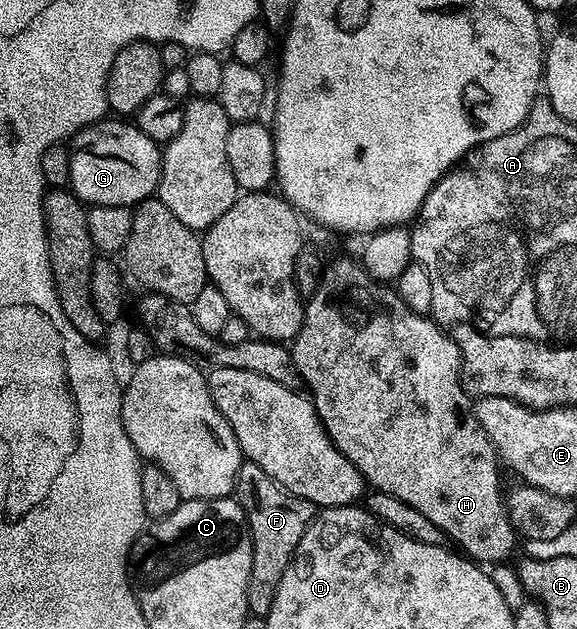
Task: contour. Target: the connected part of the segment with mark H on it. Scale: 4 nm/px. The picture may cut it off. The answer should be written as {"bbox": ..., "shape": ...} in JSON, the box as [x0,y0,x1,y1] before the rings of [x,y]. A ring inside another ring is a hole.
{"bbox":[290,259,518,565],"shape":[[[340,259],[337,263],[329,262],[322,272],[318,286],[311,292],[311,295],[312,300],[309,298],[304,308],[304,324],[295,339],[291,340],[290,350],[303,386],[315,405],[318,417],[332,444],[360,470],[361,477],[372,491],[380,491],[384,495],[398,497],[398,501],[410,505],[410,509],[418,509],[418,513],[423,513],[429,521],[434,521],[434,525],[438,525],[438,529],[442,529],[445,537],[449,540],[453,539],[457,543],[455,546],[467,558],[479,561],[484,565],[503,564],[507,560],[504,558],[515,549],[518,536],[515,529],[512,528],[512,523],[508,520],[506,505],[502,500],[502,491],[500,495],[501,468],[498,466],[496,449],[486,437],[484,430],[480,428],[480,423],[474,414],[473,404],[470,402],[470,396],[464,389],[462,360],[456,342],[449,335],[445,335],[442,328],[431,318],[411,311],[391,286],[371,279],[359,262],[351,263],[348,259]]]}

